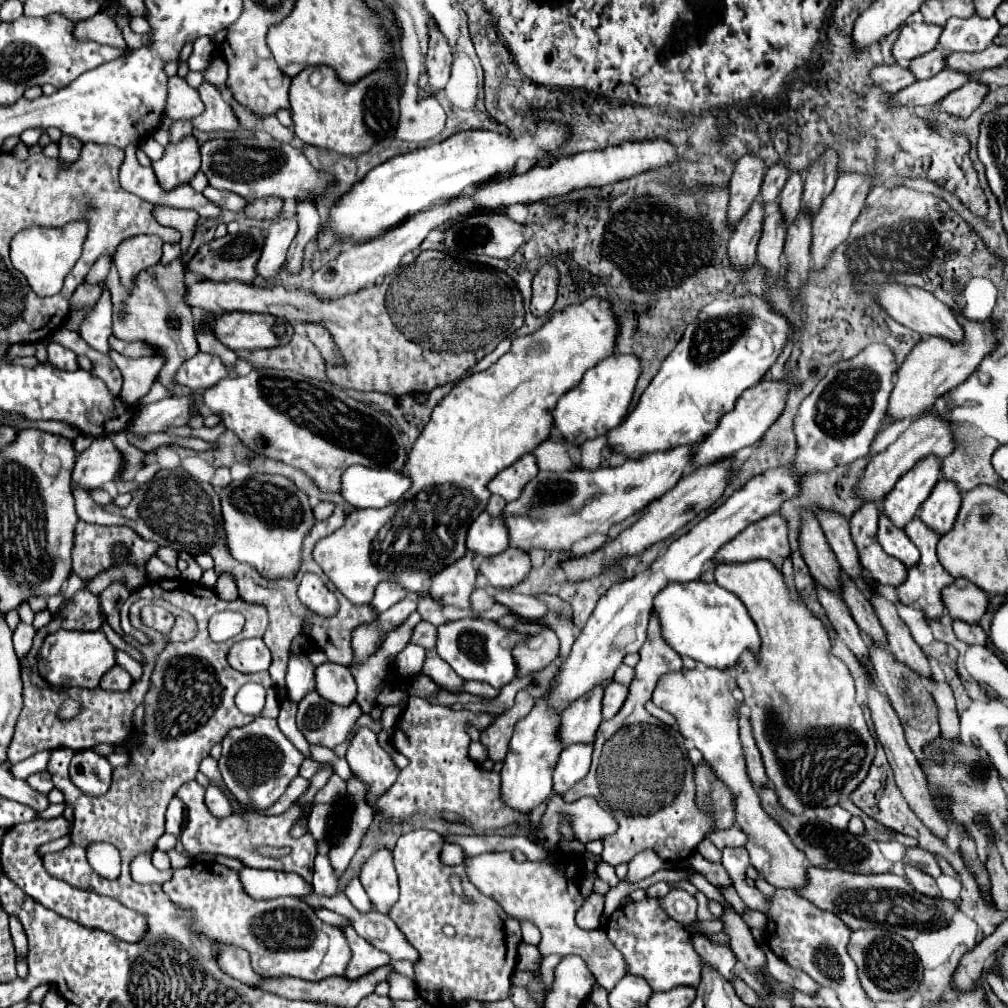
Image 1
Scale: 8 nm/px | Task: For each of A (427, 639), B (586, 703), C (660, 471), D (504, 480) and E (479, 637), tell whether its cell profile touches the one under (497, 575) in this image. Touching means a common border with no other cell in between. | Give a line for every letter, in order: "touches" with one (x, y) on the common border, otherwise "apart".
A: apart
B: apart
C: touches (518, 547)
D: apart
E: apart

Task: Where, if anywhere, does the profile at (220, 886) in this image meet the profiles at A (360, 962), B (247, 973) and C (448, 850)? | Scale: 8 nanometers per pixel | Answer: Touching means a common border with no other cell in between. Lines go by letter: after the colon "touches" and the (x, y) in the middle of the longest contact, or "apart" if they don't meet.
A: touches (348, 947)
B: touches (248, 955)
C: apart

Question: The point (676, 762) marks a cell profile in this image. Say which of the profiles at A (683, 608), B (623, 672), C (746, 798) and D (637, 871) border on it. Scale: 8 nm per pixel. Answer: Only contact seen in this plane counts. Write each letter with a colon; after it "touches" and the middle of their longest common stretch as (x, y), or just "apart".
A: touches (661, 635)
B: touches (633, 677)
C: touches (661, 677)
D: touches (656, 853)

